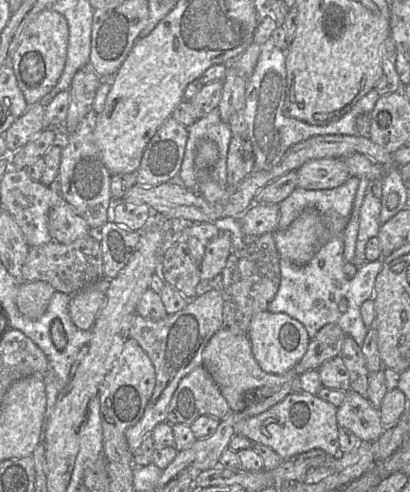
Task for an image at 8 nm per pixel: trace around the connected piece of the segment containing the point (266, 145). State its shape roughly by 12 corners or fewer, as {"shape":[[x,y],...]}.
{"shape":[[272,39],[248,78],[244,117],[254,171],[317,135],[359,135],[374,88],[337,121],[284,115],[286,51]]}

